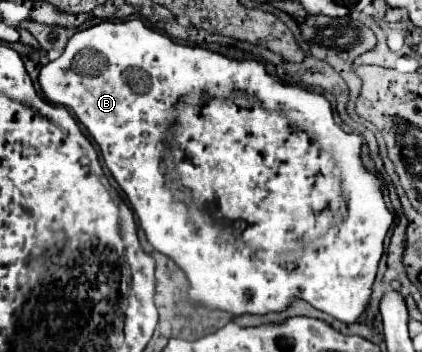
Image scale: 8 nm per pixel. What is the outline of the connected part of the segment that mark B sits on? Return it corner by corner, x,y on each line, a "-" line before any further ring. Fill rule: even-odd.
132,19
132,21
120,21
120,23
114,23
114,21
102,21
102,23
98,23
98,25
94,25
94,27
88,27
88,29
84,29
84,31
78,31
78,33
74,33
74,35
72,35
72,37
70,37
70,39
68,39
68,45
66,45
66,49
64,49
64,53
62,53
62,55
60,55
60,57
58,57
58,59
56,59
56,61
50,61
50,63
46,63
46,65
44,65
44,67
42,67
42,71
40,71
40,85
42,85
42,91
44,91
44,97
46,97
46,99
48,99
48,101
52,101
52,103
56,103
56,105
64,105
64,107
68,107
68,109
70,109
70,111
72,111
72,113
74,113
74,115
76,115
76,117
78,117
78,121
80,121
80,123
82,123
82,125
84,125
84,127
86,127
86,129
88,129
88,133
90,133
90,135
92,135
92,139
94,139
94,141
96,141
96,143
98,143
98,147
100,147
100,151
102,151
102,157
104,157
104,163
106,163
106,167
108,167
108,169
110,169
110,173
112,173
112,177
114,177
114,179
116,179
116,183
118,183
118,185
120,185
120,187
122,187
122,189
124,189
124,193
126,193
126,197
128,197
128,201
130,201
130,205
132,205
132,209
134,209
134,214
136,214
136,215
135,215
135,216
136,216
136,218
137,218
137,220
138,220
138,224
139,224
139,227
140,227
140,228
141,228
141,229
142,229
142,230
144,230
144,233
145,233
145,235
146,235
146,239
147,239
147,242
148,242
148,243
149,243
149,245
152,245
152,249
154,249
154,251
156,251
156,250
155,250
155,249
158,249
158,251
160,251
160,252
158,252
158,251
156,251
156,253
158,253
158,255
168,255
168,257
170,257
170,259
174,259
174,261
176,261
176,265
178,265
178,267
180,267
180,269
182,269
182,271
184,271
184,273
186,273
186,277
188,277
188,299
190,299
190,303
192,303
192,305
200,305
200,307
206,307
206,309
210,309
210,311
216,311
216,309
218,309
218,311
228,311
228,313
232,313
232,315
236,315
236,317
238,317
238,315
268,315
268,313
282,313
282,311
286,311
286,309
288,309
288,305
290,305
290,303
292,303
292,299
298,299
298,297
304,297
304,295
302,295
302,291
306,291
306,287
310,287
310,293
308,293
308,301
310,301
310,303
312,303
312,305
314,305
314,307
316,307
316,309
320,309
320,311
324,311
324,313
328,313
328,315
332,315
332,317
336,317
336,319
340,319
340,321
344,321
344,323
356,323
356,321
358,321
358,317
360,317
360,315
362,315
362,313
364,313
364,311
366,311
366,307
368,307
368,301
370,301
370,295
372,295
372,283
374,283
374,279
376,279
376,269
378,269
378,263
380,263
380,257
382,257
382,253
384,253
384,237
386,237
386,233
388,233
388,229
390,229
390,225
392,225
392,223
394,223
394,215
392,215
392,211
390,211
390,209
388,209
388,207
386,207
386,203
384,203
384,199
383,199
383,196
382,196
382,187
383,187
383,186
384,186
384,184
383,184
383,183
382,183
382,181
381,181
381,179
380,179
380,176
378,176
378,174
377,174
377,173
376,173
376,172
375,172
375,173
374,173
374,171
370,171
370,169
368,169
368,167
366,167
366,165
364,165
364,163
362,163
362,159
360,159
360,149
362,149
362,143
364,143
364,139
362,139
362,135
358,135
358,133
354,133
354,131
352,131
352,133
346,133
346,131
344,131
344,129
342,129
342,127
338,127
338,125
336,125
336,123
334,123
334,117
332,117
332,103
330,103
330,101
328,101
328,99
326,99
326,97
324,97
324,95
322,95
322,93
314,93
314,91
308,91
308,89
304,89
304,87
298,87
298,85
284,85
284,83
280,83
280,81
278,81
278,79
276,79
276,77
272,77
272,75
268,75
268,71
266,71
266,67
264,67
264,63
260,63
260,61
254,61
254,59
232,59
232,57
226,57
226,55
222,55
222,53
218,53
218,51
210,51
210,49
204,49
204,47
198,47
198,45
196,45
196,47
188,47
188,45
180,45
180,43
174,43
174,41
172,41
172,39
170,39
170,37
166,37
166,35
162,35
162,33
158,33
158,31
152,31
152,29
150,29
150,27
146,27
146,25
144,25
144,23
142,23
142,19
-
238,93
242,93
242,95
244,95
244,97
242,97
242,99
244,99
244,103
242,103
242,101
240,101
240,103
238,103
238,101
236,101
236,99
234,99
234,97
236,97
236,95
238,95
-
242,225
245,225
245,235
247,235
247,237
248,237
248,235
249,235
249,236
250,236
250,237
253,237
253,240
250,240
250,244
249,244
249,245
248,245
248,244
246,244
246,243
244,243
244,241
243,241
243,240
242,240
242,239
243,239
243,238
244,238
244,236
245,236
245,235
244,235
244,234
243,234
243,233
244,233
244,231
243,231
243,229
242,229
-
308,251
314,251
314,255
312,255
312,259
302,259
302,261
300,261
300,263
298,263
298,262
299,262
299,260
300,260
300,258
301,258
301,254
304,254
304,255
306,255
306,253
307,253
307,252
308,252
-
269,260
272,260
272,262
273,262
273,261
275,261
275,262
276,262
276,263
279,263
279,264
281,264
281,265
288,265
288,264
294,264
294,265
296,265
296,264
297,264
297,263
298,263
298,265
296,265
296,267
294,267
294,265
292,265
292,269
280,269
280,265
267,265
267,261
269,261
-
342,303
350,303
350,313
336,313
336,307
340,307
340,305
342,305

